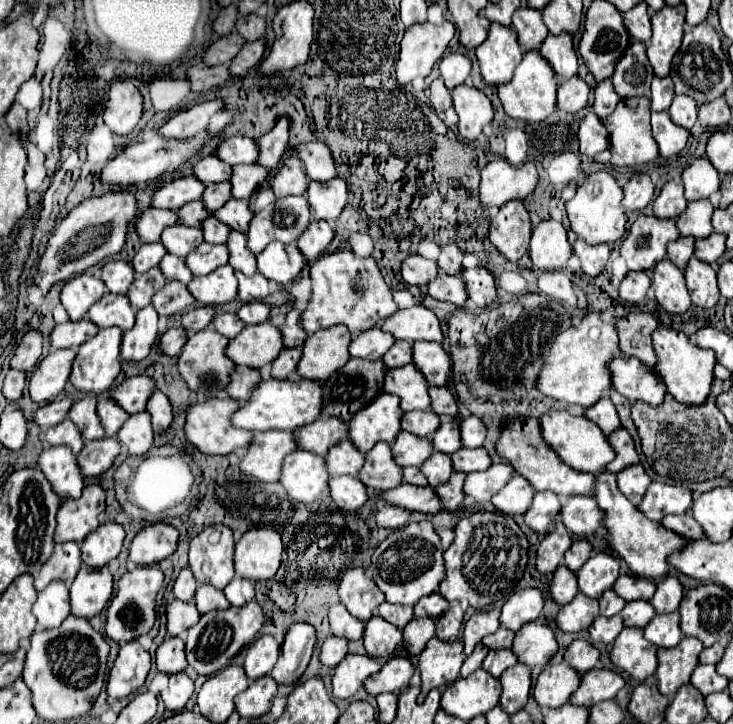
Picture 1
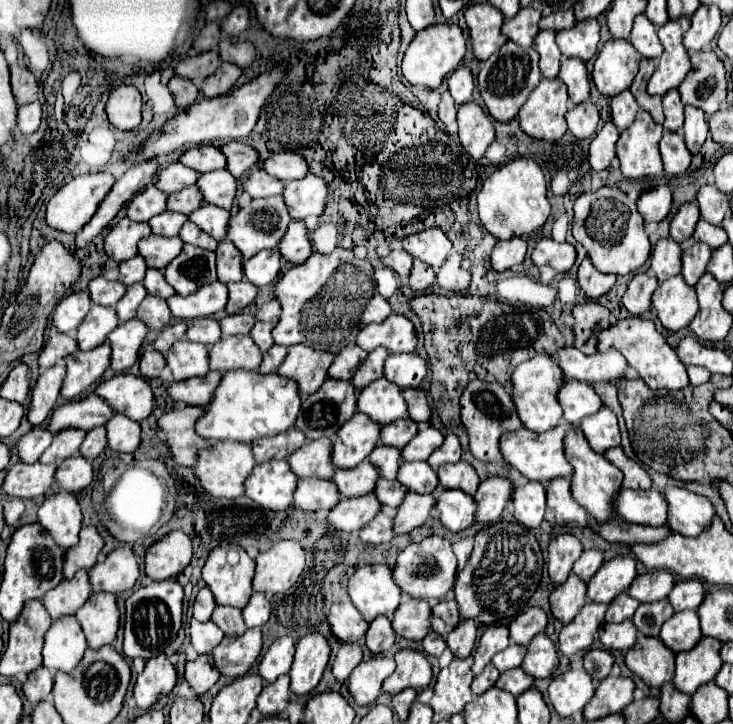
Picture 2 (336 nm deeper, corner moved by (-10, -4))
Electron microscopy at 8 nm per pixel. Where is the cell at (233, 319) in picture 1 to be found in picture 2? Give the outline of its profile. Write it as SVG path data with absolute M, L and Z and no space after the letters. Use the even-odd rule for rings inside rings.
M204 317L204 319L194 319L192 325L188 325L188 331L186 331L186 337L190 341L196 341L196 343L204 343L204 345L214 345L220 341L220 335L222 335L222 329L220 329L220 323L212 317Z

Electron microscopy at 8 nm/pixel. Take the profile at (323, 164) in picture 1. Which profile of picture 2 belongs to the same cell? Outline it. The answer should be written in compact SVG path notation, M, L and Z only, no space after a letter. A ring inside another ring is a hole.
M286 151L286 153L276 153L270 159L264 161L264 169L282 181L294 181L302 179L308 173L308 163L302 155Z

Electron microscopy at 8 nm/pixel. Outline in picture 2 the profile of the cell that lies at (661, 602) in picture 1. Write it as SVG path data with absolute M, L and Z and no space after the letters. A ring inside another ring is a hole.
M700 579L678 581L668 595L676 613L684 609L698 609L698 605L702 603L702 597L704 597L704 587Z

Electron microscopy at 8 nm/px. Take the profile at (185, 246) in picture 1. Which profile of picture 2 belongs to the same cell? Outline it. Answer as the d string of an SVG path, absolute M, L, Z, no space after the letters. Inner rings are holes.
M150 235L138 243L140 255L146 259L148 267L156 267L160 271L170 265L172 259L176 259L182 253L184 241L180 237L162 237L162 235Z

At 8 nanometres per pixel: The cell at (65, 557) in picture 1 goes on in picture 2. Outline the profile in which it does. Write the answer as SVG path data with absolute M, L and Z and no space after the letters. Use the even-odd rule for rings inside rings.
M80 569L72 579L62 579L58 587L50 589L42 603L52 615L52 619L58 619L62 615L74 615L90 597L92 585L86 569Z

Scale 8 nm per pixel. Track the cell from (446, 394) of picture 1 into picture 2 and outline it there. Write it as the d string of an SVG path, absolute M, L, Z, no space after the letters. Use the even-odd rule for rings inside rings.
M404 389L404 397L406 397L406 403L408 403L408 413L414 421L418 423L426 423L430 421L430 403L428 403L428 397L422 389Z

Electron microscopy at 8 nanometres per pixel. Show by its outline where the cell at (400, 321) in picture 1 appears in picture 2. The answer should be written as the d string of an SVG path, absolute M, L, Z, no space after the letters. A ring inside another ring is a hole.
M392 313L382 323L366 325L366 329L358 333L356 343L366 351L374 351L376 347L386 347L392 353L408 353L416 349L418 337L408 317Z

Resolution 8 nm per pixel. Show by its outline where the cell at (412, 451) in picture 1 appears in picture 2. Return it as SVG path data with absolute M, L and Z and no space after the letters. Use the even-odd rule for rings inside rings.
M378 445L378 449L374 449L374 453L370 455L370 461L376 465L380 477L396 479L400 463L402 463L402 455L400 455L398 447Z

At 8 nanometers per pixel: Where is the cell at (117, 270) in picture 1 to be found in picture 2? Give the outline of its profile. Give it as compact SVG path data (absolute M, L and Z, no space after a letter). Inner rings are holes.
M96 277L96 279L90 281L88 291L90 291L92 303L116 307L116 303L124 297L126 287L120 281L110 281L106 277Z

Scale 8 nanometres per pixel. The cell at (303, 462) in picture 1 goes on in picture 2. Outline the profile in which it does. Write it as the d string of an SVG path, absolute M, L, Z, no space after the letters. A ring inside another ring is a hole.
M268 461L254 467L246 479L246 495L272 511L286 511L294 501L298 477L288 461Z

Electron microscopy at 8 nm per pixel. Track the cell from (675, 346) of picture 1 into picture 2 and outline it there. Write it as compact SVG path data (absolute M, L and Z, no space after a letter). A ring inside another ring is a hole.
M630 317L618 321L616 325L600 333L598 349L602 353L608 349L618 349L626 357L628 365L638 371L640 379L644 379L646 385L650 385L650 389L684 389L690 385L686 365L678 359L678 353L666 343L664 335L656 331L652 319Z

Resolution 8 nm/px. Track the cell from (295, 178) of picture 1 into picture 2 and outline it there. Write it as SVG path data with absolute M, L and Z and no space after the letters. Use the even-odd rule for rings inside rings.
M256 169L250 173L248 181L244 183L244 191L250 193L252 197L272 197L272 195L282 195L284 193L284 183L278 181L276 177L268 175L266 169Z

